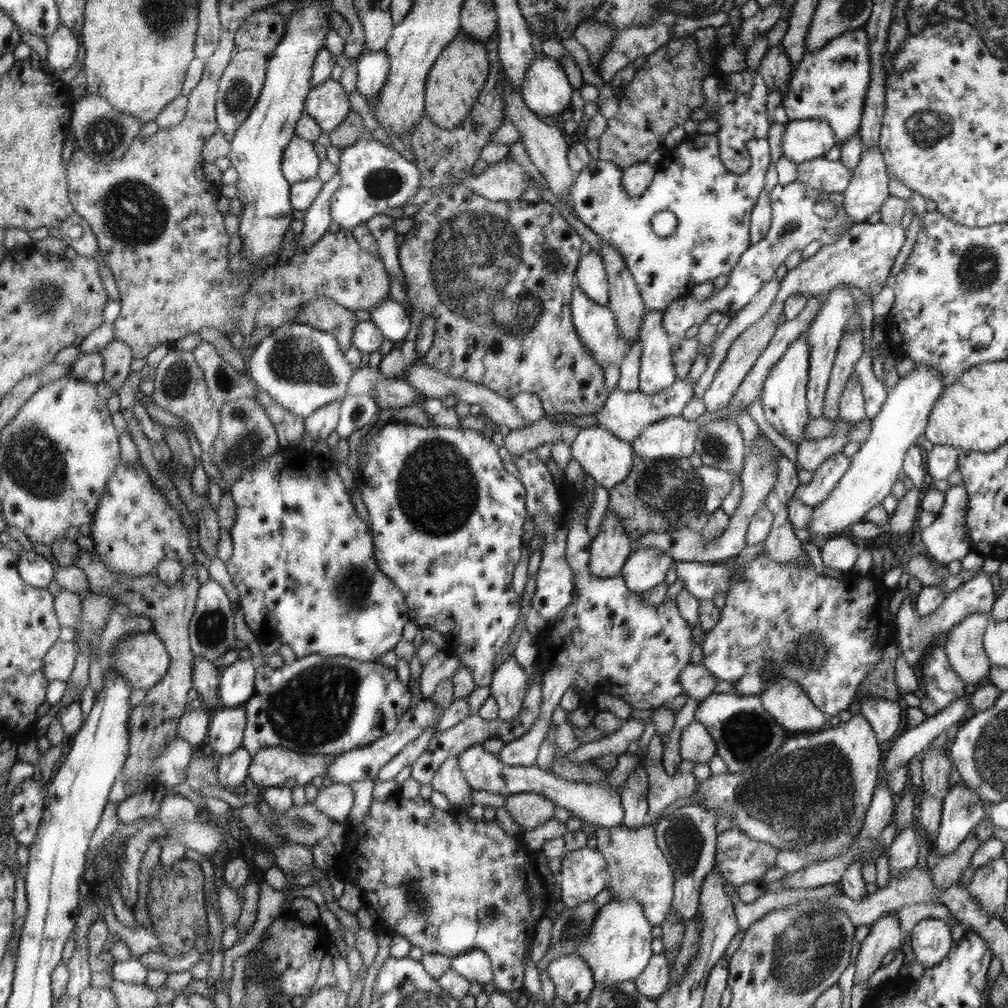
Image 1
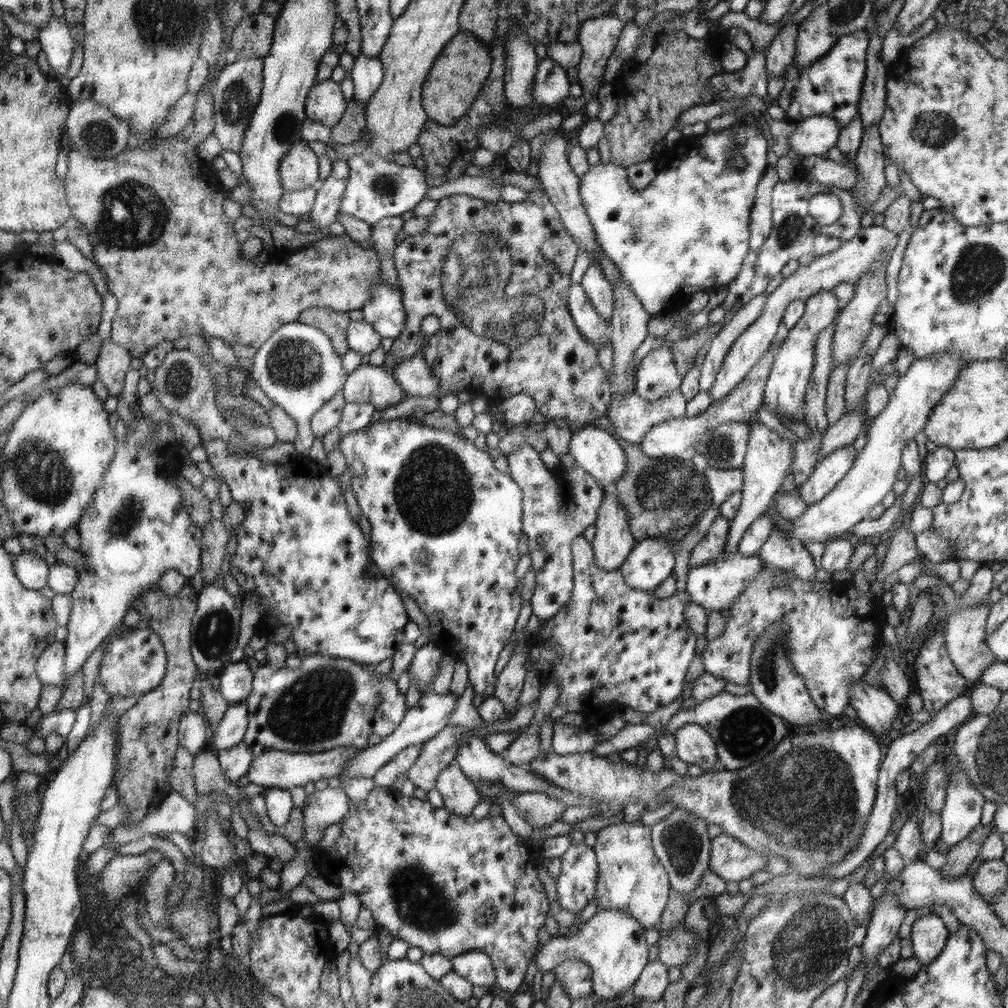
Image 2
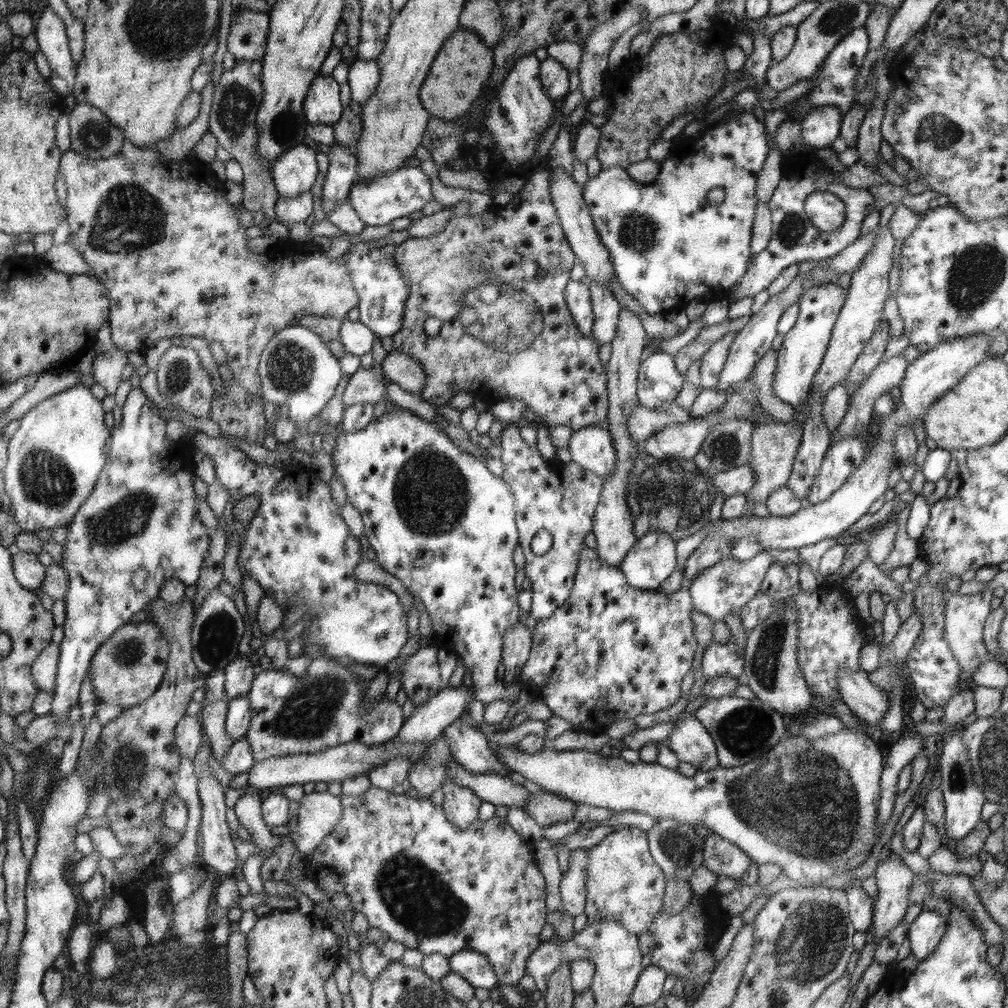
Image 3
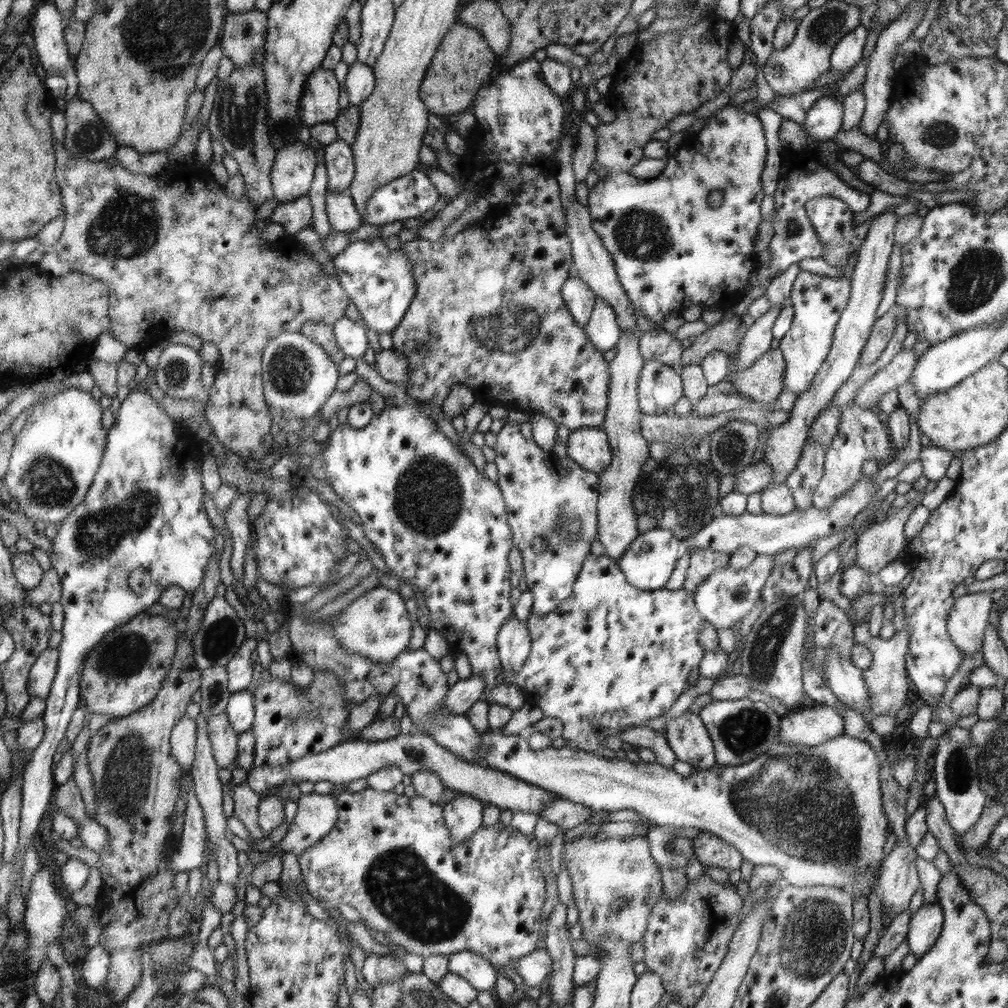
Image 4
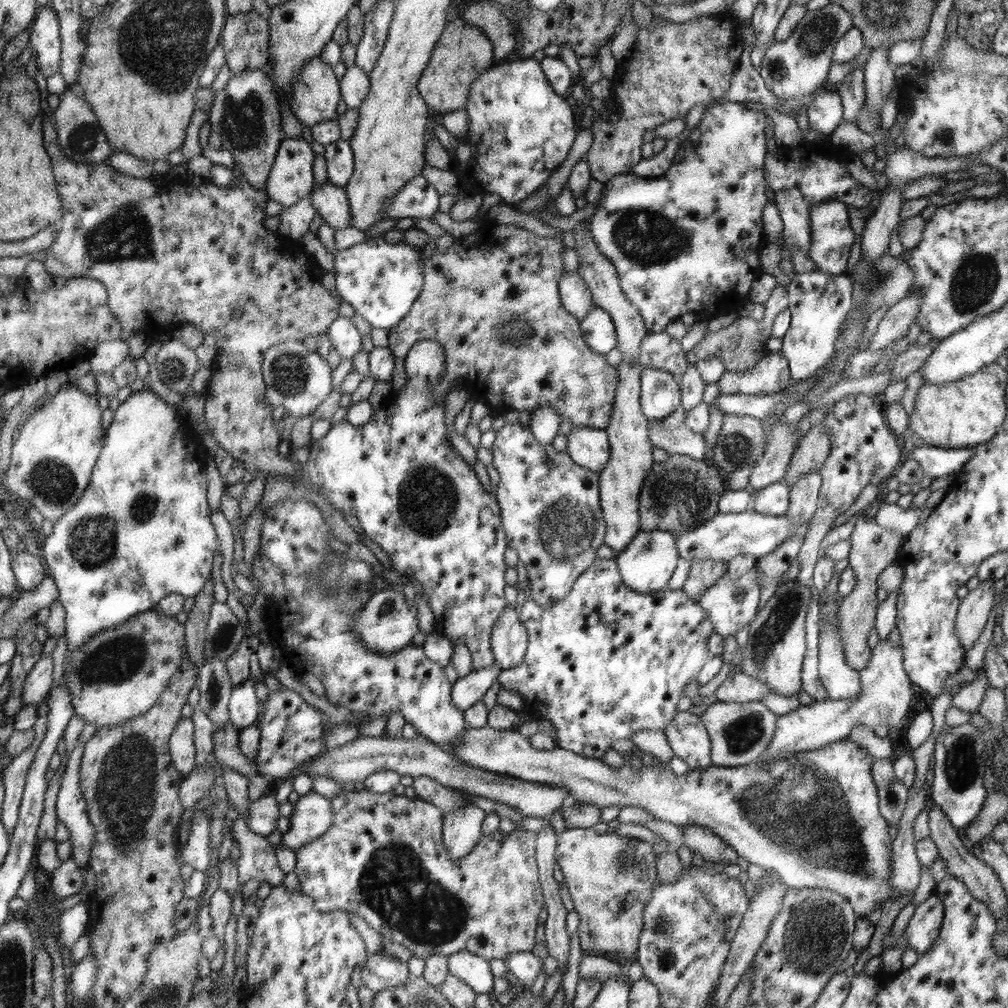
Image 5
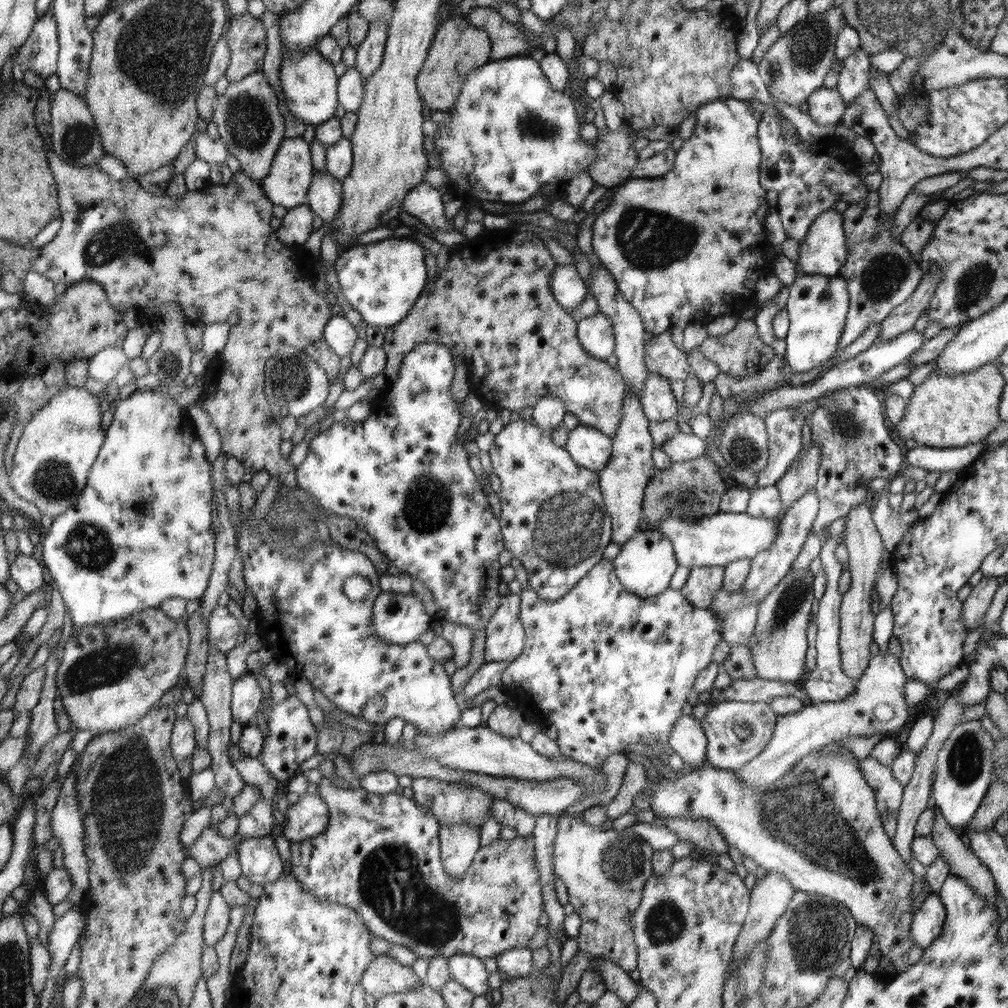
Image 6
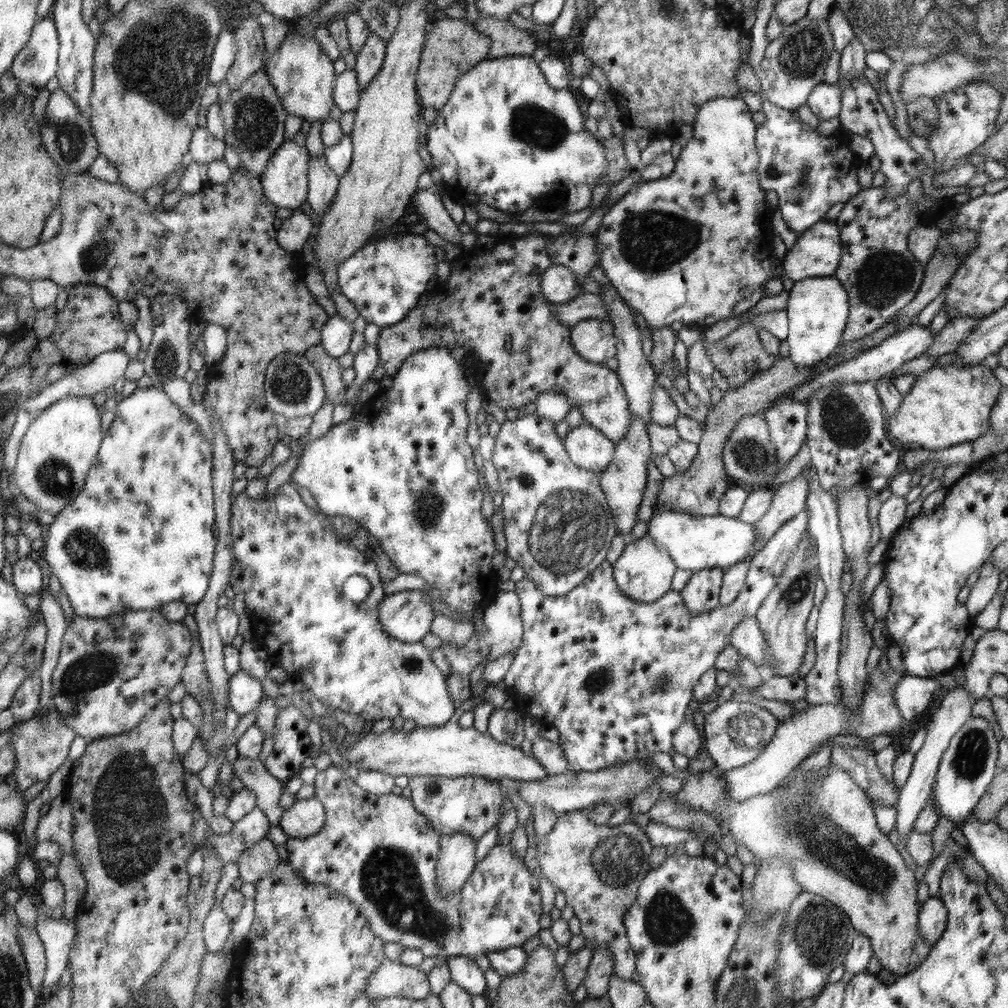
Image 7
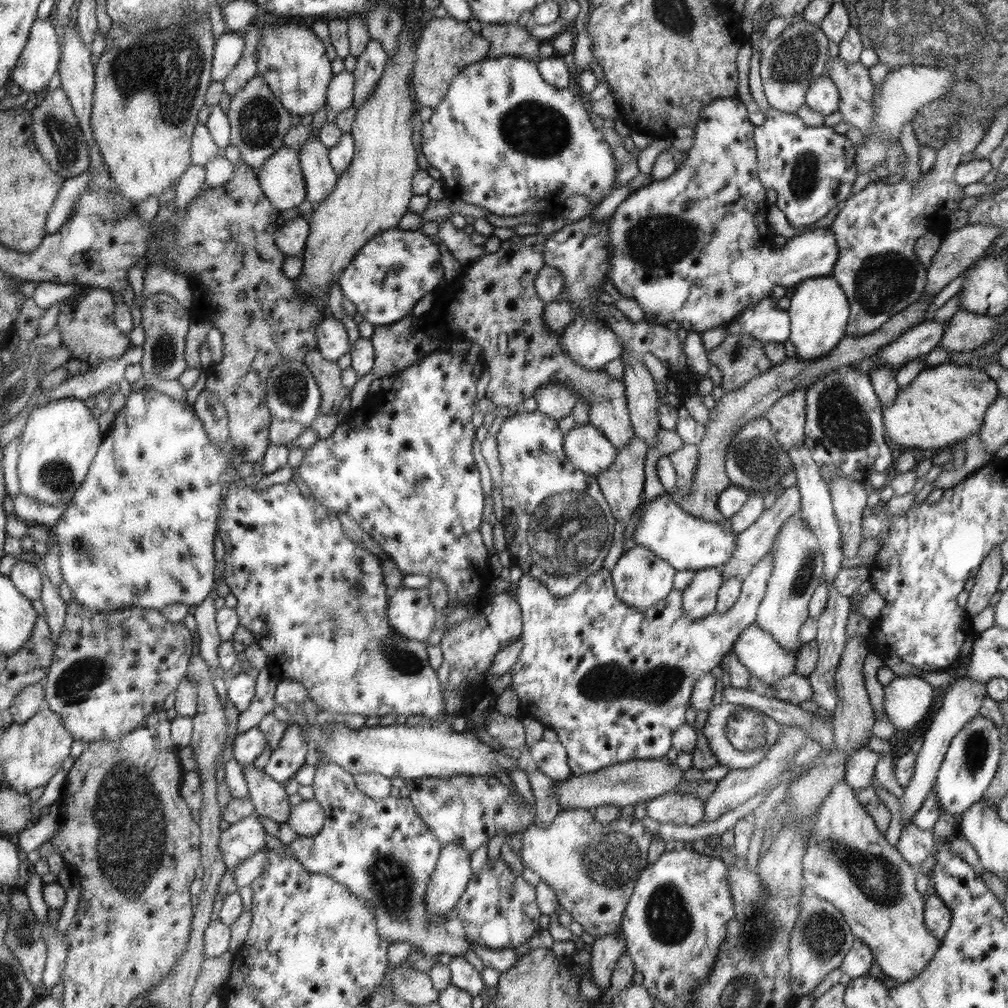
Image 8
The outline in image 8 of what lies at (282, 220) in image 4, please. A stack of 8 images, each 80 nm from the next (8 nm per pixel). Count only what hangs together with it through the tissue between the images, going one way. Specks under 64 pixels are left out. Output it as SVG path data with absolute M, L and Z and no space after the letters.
M302 216L285 221L275 235L275 243L286 256L300 256L306 250L311 224Z

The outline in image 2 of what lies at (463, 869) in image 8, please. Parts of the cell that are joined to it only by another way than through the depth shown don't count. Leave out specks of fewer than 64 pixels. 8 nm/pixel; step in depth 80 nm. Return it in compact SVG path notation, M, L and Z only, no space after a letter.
M454 760L436 778L436 790L444 800L444 808L454 816L466 818L472 815L474 807L481 802L477 786L469 779Z

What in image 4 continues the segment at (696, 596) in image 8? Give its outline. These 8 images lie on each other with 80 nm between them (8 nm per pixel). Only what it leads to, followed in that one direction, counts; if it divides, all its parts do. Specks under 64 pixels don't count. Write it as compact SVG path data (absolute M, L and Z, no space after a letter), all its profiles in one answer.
M696 549L690 554L691 559L687 570L687 579L683 589L691 595L715 570L729 563L730 554L720 553L714 549Z

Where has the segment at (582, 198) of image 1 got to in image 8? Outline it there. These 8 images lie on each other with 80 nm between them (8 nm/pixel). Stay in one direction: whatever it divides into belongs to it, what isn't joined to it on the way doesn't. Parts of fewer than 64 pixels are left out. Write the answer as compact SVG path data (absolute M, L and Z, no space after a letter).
M737 97L719 98L710 101L700 111L700 117L694 130L694 143L686 152L686 160L678 167L674 174L659 181L652 181L649 185L640 187L630 194L609 219L609 251L611 252L609 280L624 297L632 298L644 311L644 319L648 322L666 325L668 320L676 320L680 327L687 331L698 331L701 334L706 330L718 328L729 323L739 312L754 306L763 298L771 296L775 286L797 286L804 280L814 277L830 276L836 262L838 261L839 250L835 236L829 227L814 229L803 234L794 235L789 245L783 248L776 248L772 245L773 233L767 224L766 215L770 204L766 200L767 188L760 182L757 171L757 152L753 138L755 126L748 119L748 112L742 101Z

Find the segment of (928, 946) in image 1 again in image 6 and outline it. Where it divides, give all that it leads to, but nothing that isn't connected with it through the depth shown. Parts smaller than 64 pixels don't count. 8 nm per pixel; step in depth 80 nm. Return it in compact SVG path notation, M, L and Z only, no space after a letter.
M937 893L928 894L922 906L914 911L910 932L922 950L932 945L941 935L945 916L945 906Z

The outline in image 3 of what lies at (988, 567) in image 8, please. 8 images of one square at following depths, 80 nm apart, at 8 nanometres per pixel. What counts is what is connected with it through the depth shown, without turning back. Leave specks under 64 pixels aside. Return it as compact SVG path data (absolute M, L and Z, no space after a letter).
M945 588L944 598L946 598L945 607L945 639L950 645L952 652L962 670L973 673L981 666L983 662L992 660L992 654L988 652L983 641L983 630L986 619L992 613L991 599L993 590L986 588L984 591L972 595L961 595L960 593L950 593Z

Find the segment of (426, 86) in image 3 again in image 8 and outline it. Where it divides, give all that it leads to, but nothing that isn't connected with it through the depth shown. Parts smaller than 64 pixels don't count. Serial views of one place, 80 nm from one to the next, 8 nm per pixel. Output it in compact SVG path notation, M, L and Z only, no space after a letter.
M434 18L422 28L420 38L416 42L416 61L413 64L413 94L420 106L435 109L443 102L452 79L464 68L487 59L490 42L481 34L472 32L467 23L454 18Z

